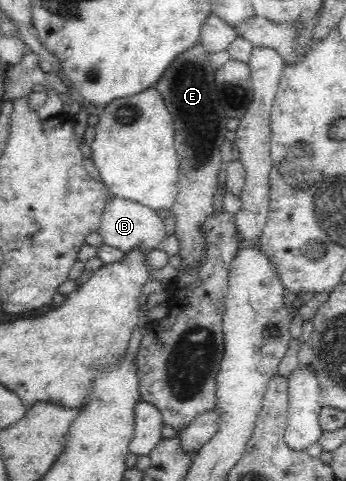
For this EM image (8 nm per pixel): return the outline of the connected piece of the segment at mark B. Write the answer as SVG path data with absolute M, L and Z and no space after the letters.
M111 195L106 202L100 227L97 232L102 237L105 245L116 247L122 252L131 251L134 247L144 246L146 250L156 250L162 247L162 242L167 236L164 229L162 218L153 209L138 203L124 199L118 196Z

